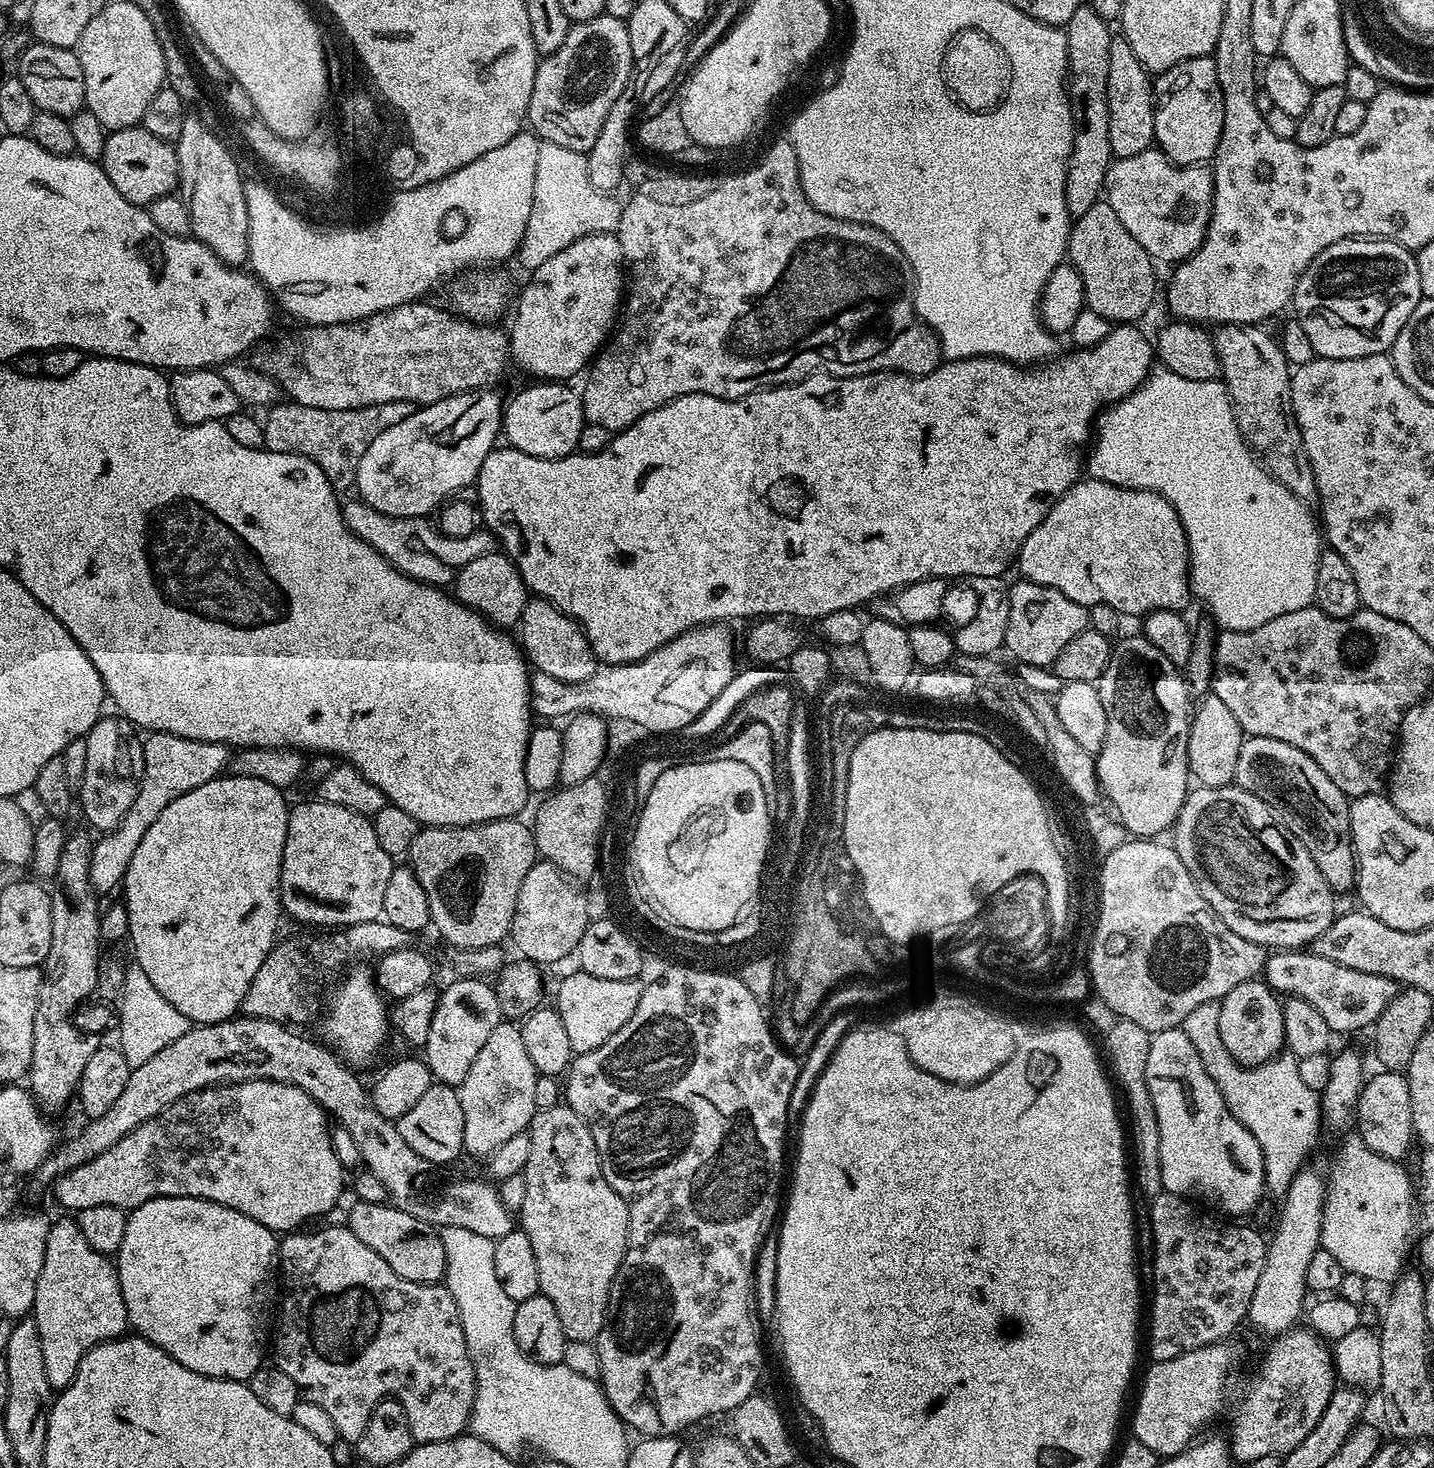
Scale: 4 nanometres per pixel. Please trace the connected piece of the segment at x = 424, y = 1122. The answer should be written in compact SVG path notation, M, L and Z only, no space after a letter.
M433 1082L426 1094L422 1094L422 1098L414 1102L413 1108L406 1110L406 1114L395 1121L395 1125L398 1134L402 1134L402 1139L406 1141L406 1146L410 1146L414 1154L422 1154L422 1158L434 1166L448 1164L464 1152L466 1118L462 1114L460 1093L451 1084Z

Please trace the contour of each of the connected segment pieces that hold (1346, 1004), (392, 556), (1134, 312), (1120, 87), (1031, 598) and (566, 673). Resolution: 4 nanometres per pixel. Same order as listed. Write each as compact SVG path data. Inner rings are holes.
M1310 950L1273 951L1264 964L1262 976L1273 992L1310 1002L1326 1018L1333 1034L1371 1029L1398 991L1395 980L1378 974L1362 974L1362 970L1350 970L1350 966L1338 966L1338 962L1330 962L1330 958L1322 958Z
M359 498L345 499L342 511L346 526L355 536L374 546L374 550L386 557L393 568L410 578L421 580L423 584L451 585L457 574L470 562L474 562L474 558L482 558L482 554L490 554L498 548L497 537L487 530L479 530L466 537L448 537L434 526L431 519L423 516L387 516Z
M1097 202L1086 210L1086 214L1075 217L1072 230L1068 234L1067 259L1076 267L1078 274L1082 274L1084 287L1084 303L1090 311L1100 314L1102 318L1111 322L1136 322L1139 316L1148 312L1152 299L1156 296L1156 272L1154 261L1138 242L1134 242L1134 234L1122 226L1118 214L1114 214L1114 206L1107 202Z
M1122 38L1110 42L1110 74L1108 75L1108 105L1110 106L1110 146L1113 157L1130 158L1153 147L1154 134L1154 80L1134 58L1134 50Z
M1023 578L1017 581L1008 589L1010 618L1006 622L1004 648L1012 651L1013 661L1048 668L1062 654L1062 646L1089 627L1088 608L1045 584Z
M530 598L520 615L518 631L520 650L535 671L550 674L563 684L577 684L595 674L598 661L583 628L550 601Z

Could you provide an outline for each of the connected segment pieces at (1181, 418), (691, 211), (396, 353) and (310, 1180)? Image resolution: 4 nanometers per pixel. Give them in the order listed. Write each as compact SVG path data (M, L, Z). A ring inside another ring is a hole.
M1163 366L1153 367L1144 379L1144 383L1124 400L1101 411L1094 421L1094 439L1091 441L1092 453L1086 456L1086 472L1093 480L1110 482L1114 486L1133 488L1134 490L1150 490L1162 494L1174 506L1178 518L1184 527L1188 539L1188 579L1190 592L1208 607L1211 623L1217 629L1226 632L1254 630L1262 626L1262 622L1270 622L1270 618L1278 618L1278 614L1290 614L1290 610L1302 610L1309 607L1316 598L1316 579L1318 578L1318 558L1322 551L1322 532L1318 527L1317 517L1309 505L1304 504L1293 492L1286 490L1254 459L1248 443L1242 438L1238 426L1234 422L1232 400L1224 388L1223 379L1217 378L1206 382L1194 382L1194 378L1182 378L1174 374L1174 370ZM1236 451L1233 456L1223 460L1220 452Z
M781 138L773 142L772 148L776 151L776 184L772 184L770 177L764 176L763 166L756 164L749 172L740 172L737 176L708 176L701 192L684 196L681 200L671 200L668 196L659 196L659 191L646 189L632 192L629 200L623 201L621 220L614 235L622 246L626 265L626 299L622 304L618 331L600 349L586 372L588 381L582 387L580 401L587 423L606 426L606 430L615 434L638 422L642 414L658 410L658 406L686 394L706 394L723 400L737 400L751 392L759 392L762 388L795 384L798 380L805 380L807 376L822 371L841 378L861 376L867 372L904 372L908 376L925 376L940 367L940 340L916 314L912 301L914 281L908 260L899 246L889 236L882 234L882 230L871 228L869 224L839 220L822 214L808 201L802 190L798 158L794 154L792 141Z
M413 302L403 304L402 306L394 306L385 312L379 312L373 316L366 317L365 320L354 320L350 324L322 324L319 326L301 327L301 332L297 334L293 340L280 340L277 344L272 344L269 348L260 346L251 353L251 367L257 368L264 375L278 385L284 392L289 401L301 404L302 406L310 406L318 410L358 410L359 408L369 408L370 406L378 406L379 404L389 404L390 402L398 402L404 400L407 404L413 406L423 406L433 404L442 398L450 398L454 394L462 394L463 392L473 392L479 388L492 388L504 376L508 364L510 368L510 336L507 331L504 332L500 326L489 326L487 324L474 324L470 320L465 320L451 311L443 312L440 308L435 308L432 304L424 304L428 302Z
M243 1080L237 1084L222 1084L215 1088L203 1088L197 1092L186 1094L178 1098L164 1112L154 1120L142 1122L130 1134L126 1134L110 1150L98 1154L90 1162L78 1166L74 1170L64 1172L51 1185L50 1191L56 1195L56 1200L64 1208L69 1208L69 1213L77 1214L90 1206L114 1206L123 1210L131 1210L150 1202L159 1196L189 1196L190 1198L202 1198L215 1204L224 1204L230 1210L238 1210L238 1214L246 1214L254 1218L254 1222L262 1222L270 1231L277 1234L288 1234L293 1230L300 1230L305 1227L307 1220L312 1220L315 1216L324 1216L340 1200L340 1195L344 1192L344 1179L346 1173L344 1167L338 1162L334 1154L332 1145L332 1133L330 1131L329 1113L322 1105L306 1094L296 1084L287 1084L286 1082L274 1082L273 1080Z

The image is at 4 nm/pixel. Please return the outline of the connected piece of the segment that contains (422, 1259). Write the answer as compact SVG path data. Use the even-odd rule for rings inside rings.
M359 1201L354 1203L348 1212L346 1226L378 1258L382 1258L402 1278L419 1284L439 1284L444 1280L446 1270L446 1250L442 1246L442 1238L439 1231L431 1224L422 1222L414 1214L406 1214L406 1210L387 1202Z

